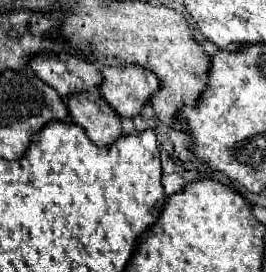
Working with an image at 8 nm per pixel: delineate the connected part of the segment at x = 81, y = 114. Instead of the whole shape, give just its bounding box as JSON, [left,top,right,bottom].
[67,93,123,147]

